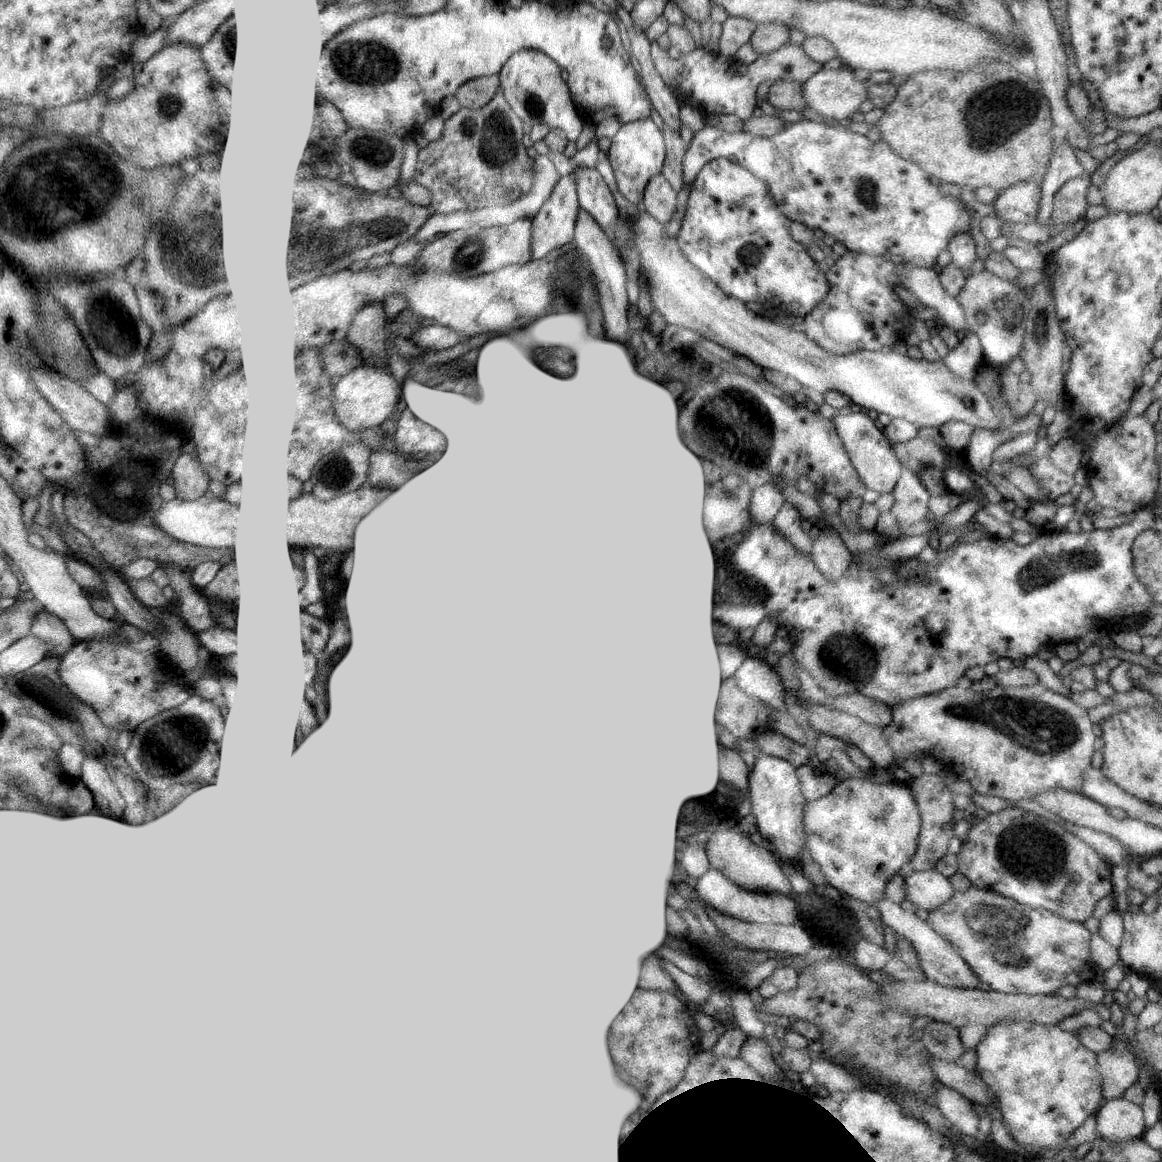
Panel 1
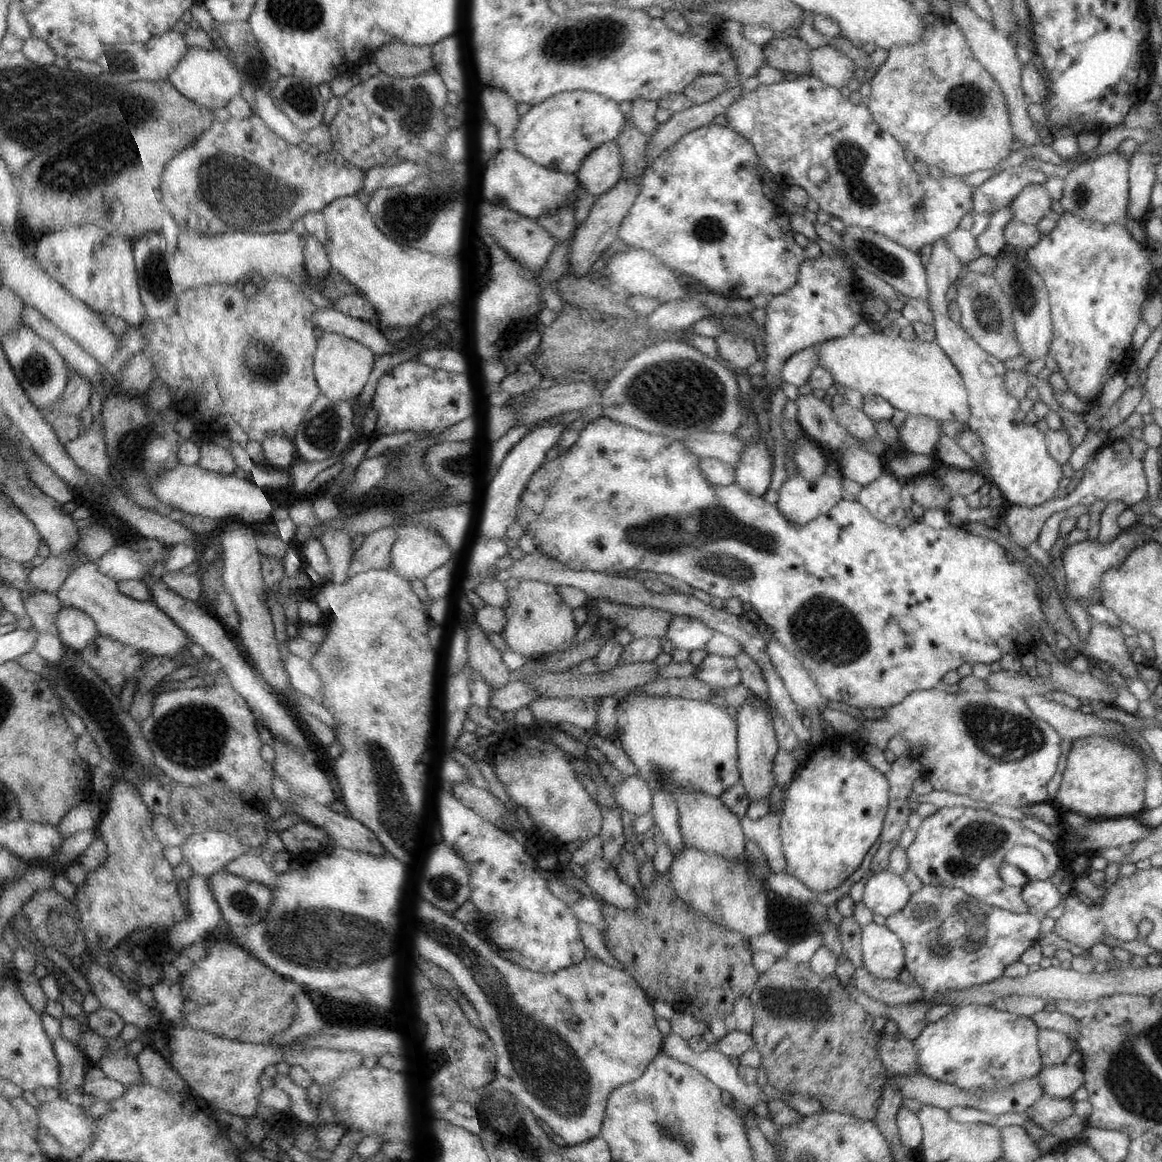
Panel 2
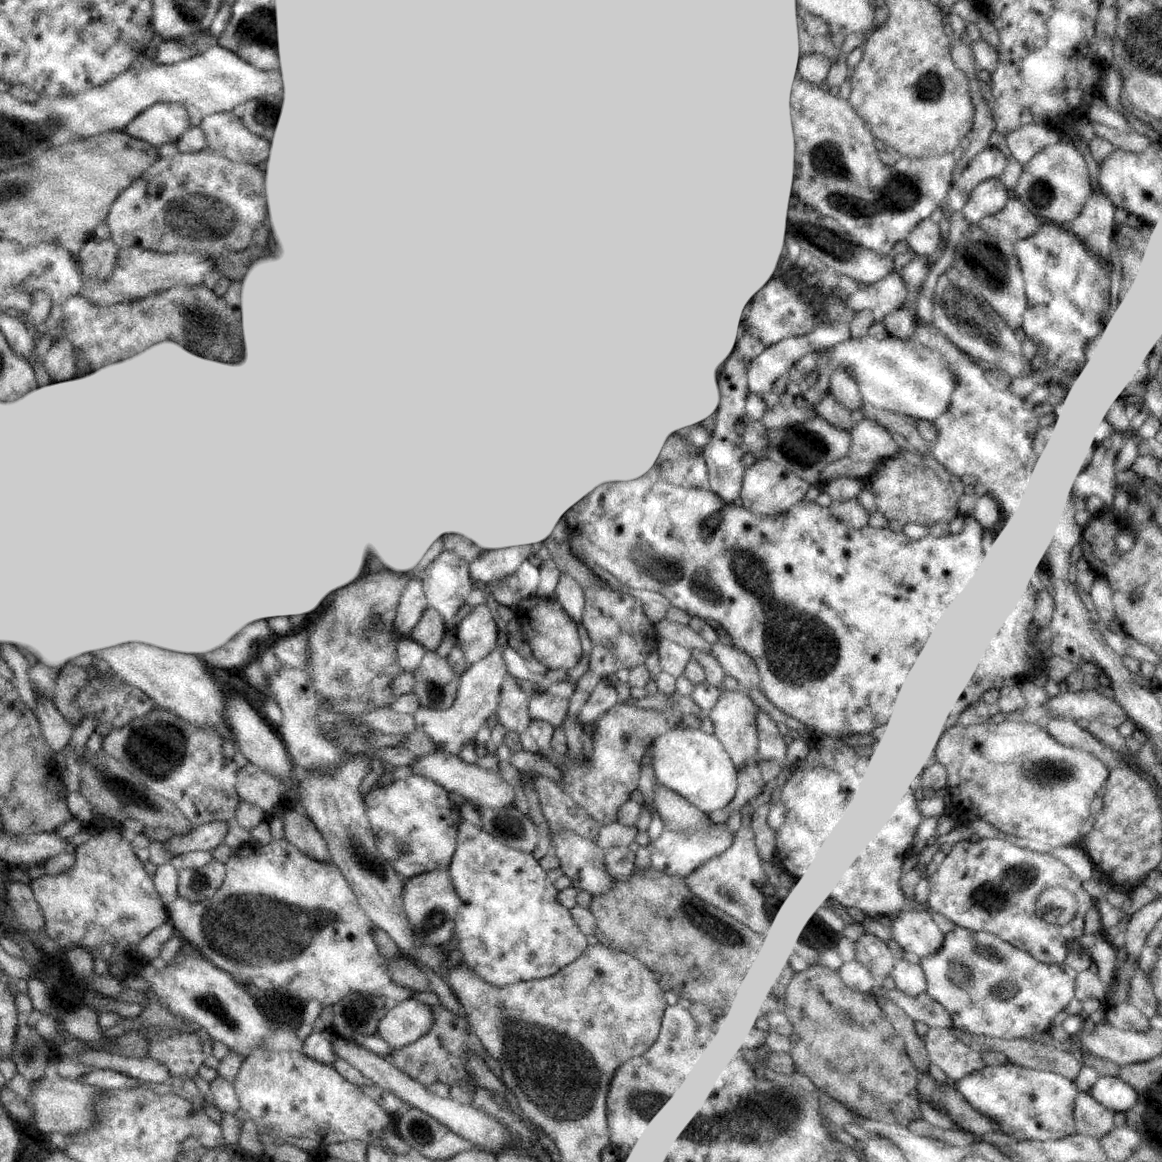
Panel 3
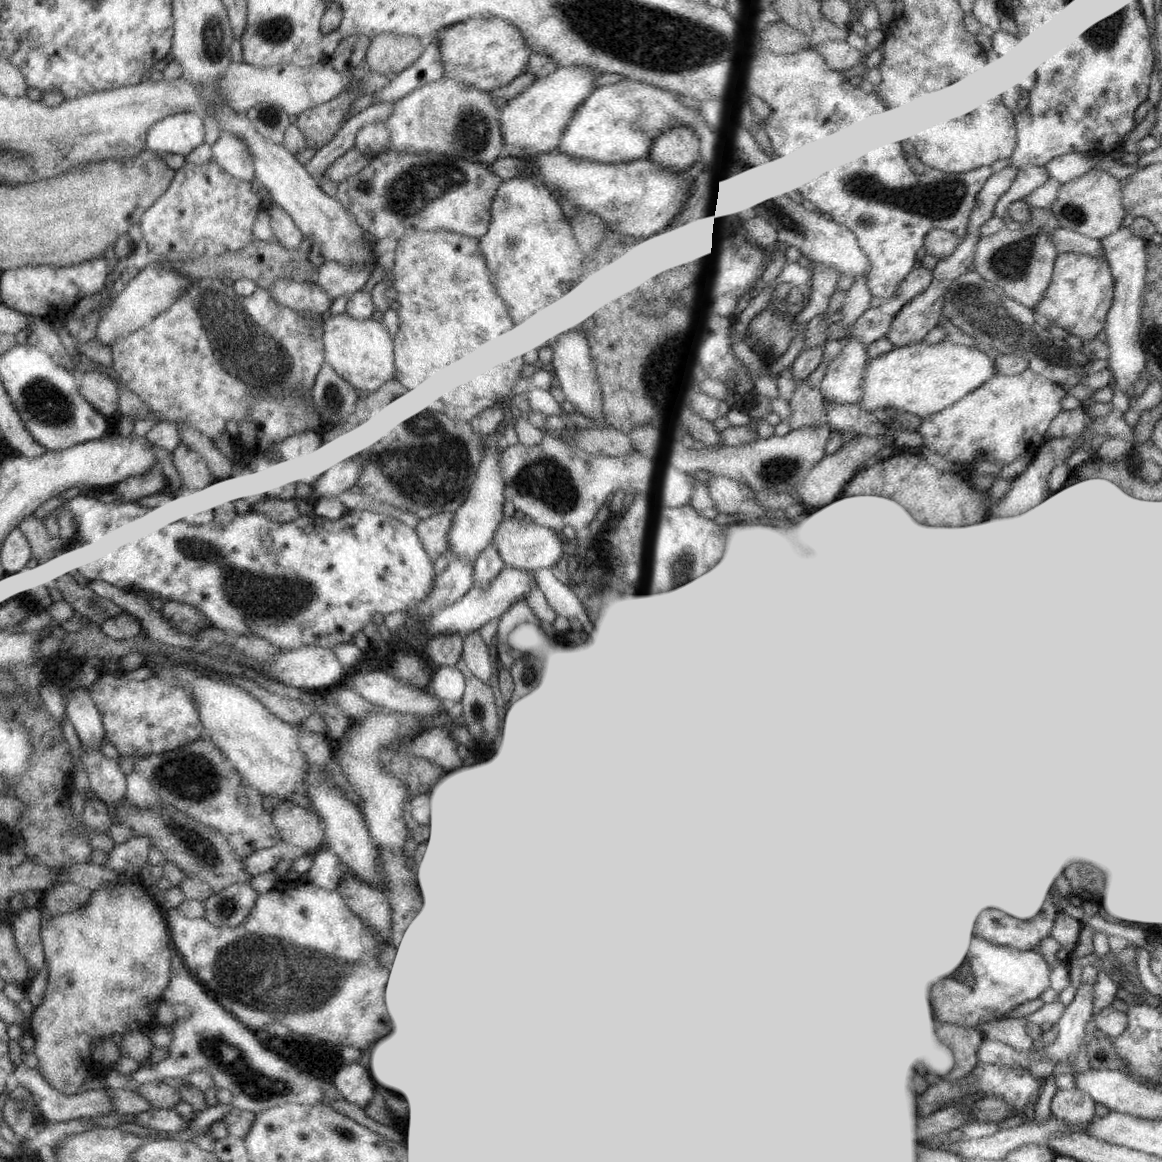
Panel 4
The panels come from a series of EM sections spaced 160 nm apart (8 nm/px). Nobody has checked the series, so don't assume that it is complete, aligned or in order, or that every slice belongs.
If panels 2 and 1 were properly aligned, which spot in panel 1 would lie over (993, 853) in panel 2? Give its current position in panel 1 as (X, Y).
(1043, 858)

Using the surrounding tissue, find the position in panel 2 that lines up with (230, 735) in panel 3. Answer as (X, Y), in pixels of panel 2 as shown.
(264, 736)

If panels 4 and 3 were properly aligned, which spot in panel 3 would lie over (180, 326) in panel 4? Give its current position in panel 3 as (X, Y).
(139, 310)

